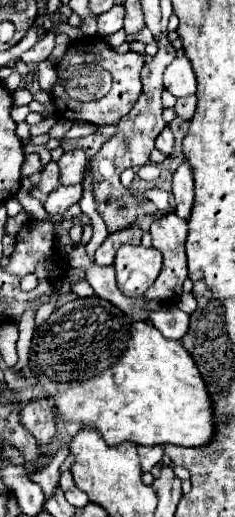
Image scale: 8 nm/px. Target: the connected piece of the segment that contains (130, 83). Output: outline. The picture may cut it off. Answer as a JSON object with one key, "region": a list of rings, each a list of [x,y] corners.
{"region":[[[92,40],[92,42],[84,42],[80,46],[72,44],[66,52],[66,56],[60,60],[57,71],[66,69],[70,66],[86,64],[86,62],[94,62],[100,64],[102,68],[106,68],[112,74],[112,90],[106,94],[106,98],[102,100],[94,100],[94,102],[78,102],[66,96],[66,91],[58,78],[54,90],[52,91],[52,102],[56,106],[56,112],[60,118],[72,120],[72,122],[90,122],[96,126],[104,126],[104,124],[118,124],[118,120],[122,116],[126,116],[130,112],[130,108],[134,106],[134,100],[138,100],[140,90],[142,90],[142,82],[140,82],[140,70],[144,66],[144,56],[136,54],[136,52],[126,52],[126,54],[118,54],[114,52],[104,40]]]}

